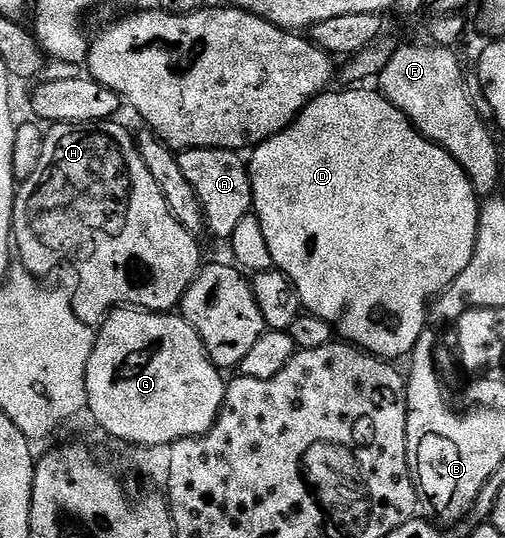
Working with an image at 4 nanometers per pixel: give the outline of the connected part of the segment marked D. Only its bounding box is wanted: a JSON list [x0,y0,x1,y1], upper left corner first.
[247,89,481,361]

